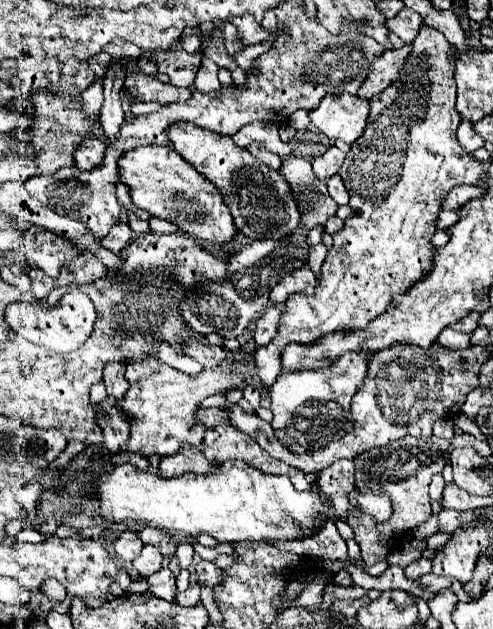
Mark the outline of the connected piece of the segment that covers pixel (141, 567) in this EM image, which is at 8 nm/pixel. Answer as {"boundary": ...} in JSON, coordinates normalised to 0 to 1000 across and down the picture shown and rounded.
{"boundary":[[[290,868],[286,884],[270,890],[270,903],[282,913],[310,913],[327,903],[327,893],[331,893],[331,881],[314,868]]]}

